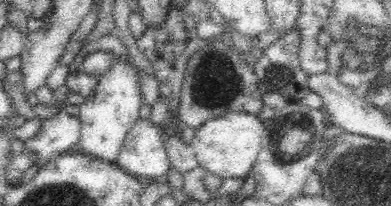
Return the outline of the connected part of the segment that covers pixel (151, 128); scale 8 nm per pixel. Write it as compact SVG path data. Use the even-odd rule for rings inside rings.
M138 118L124 137L120 153L113 163L126 173L141 180L161 180L171 165L162 142L161 128L150 119Z

